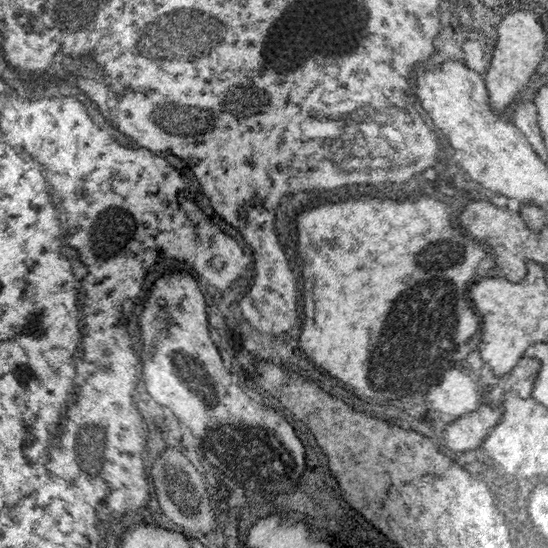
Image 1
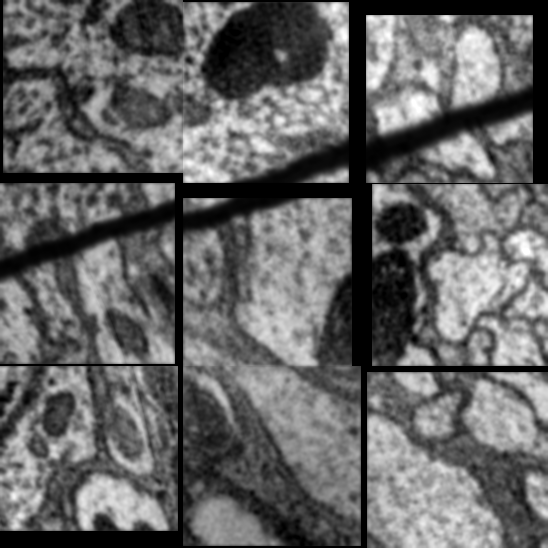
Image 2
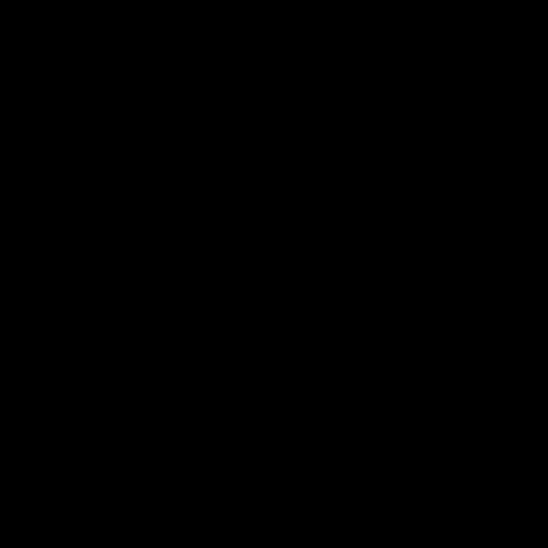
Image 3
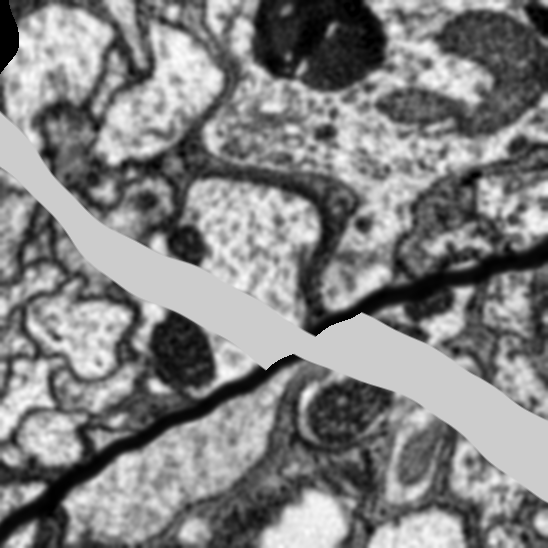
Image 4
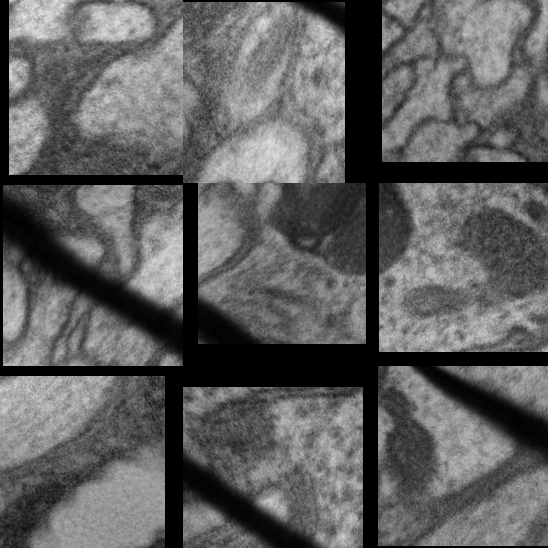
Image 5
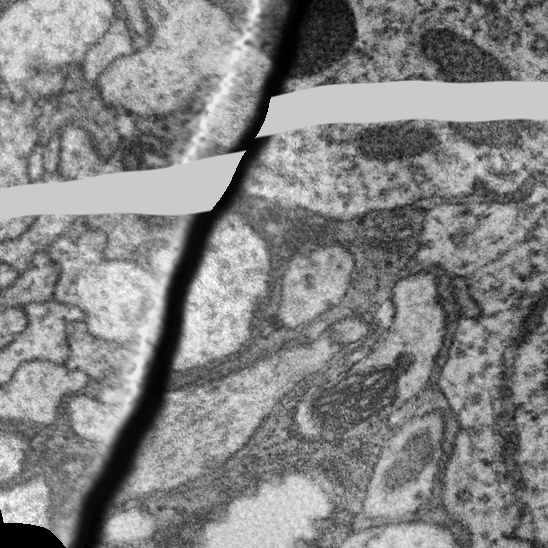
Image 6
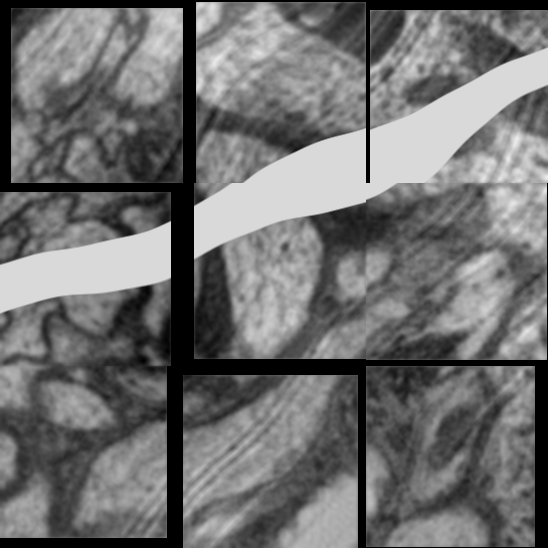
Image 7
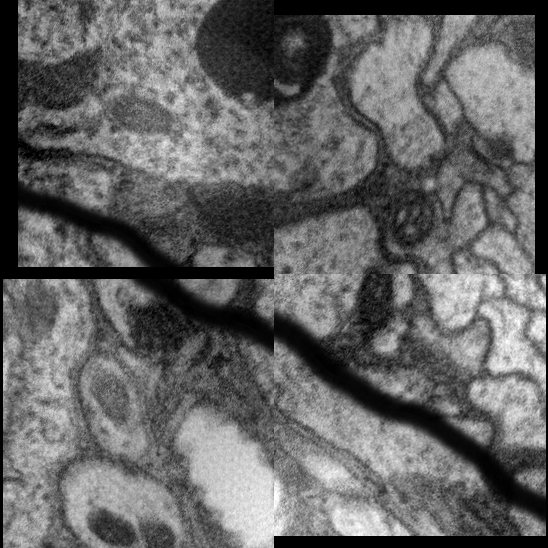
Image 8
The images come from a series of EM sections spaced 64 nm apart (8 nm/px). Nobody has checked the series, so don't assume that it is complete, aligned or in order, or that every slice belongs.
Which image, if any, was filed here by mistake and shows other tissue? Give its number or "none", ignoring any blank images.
none

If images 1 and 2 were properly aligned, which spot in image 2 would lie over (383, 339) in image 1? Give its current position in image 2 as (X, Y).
(332, 327)

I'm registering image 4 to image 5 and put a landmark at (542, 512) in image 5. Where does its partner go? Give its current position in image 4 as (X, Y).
(288, 390)

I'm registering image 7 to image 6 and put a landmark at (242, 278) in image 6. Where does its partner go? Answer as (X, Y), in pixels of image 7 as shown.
(304, 269)

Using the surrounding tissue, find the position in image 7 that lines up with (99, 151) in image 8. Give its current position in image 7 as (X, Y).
(512, 182)

